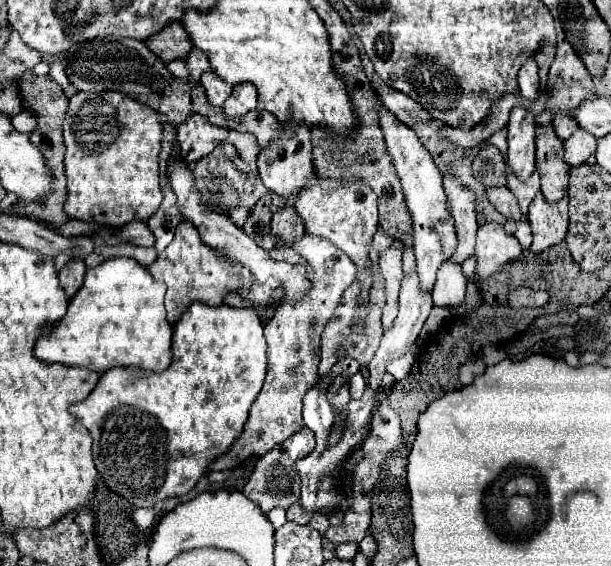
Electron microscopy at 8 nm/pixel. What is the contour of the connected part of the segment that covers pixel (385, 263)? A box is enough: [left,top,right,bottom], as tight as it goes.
[378,246,402,326]

